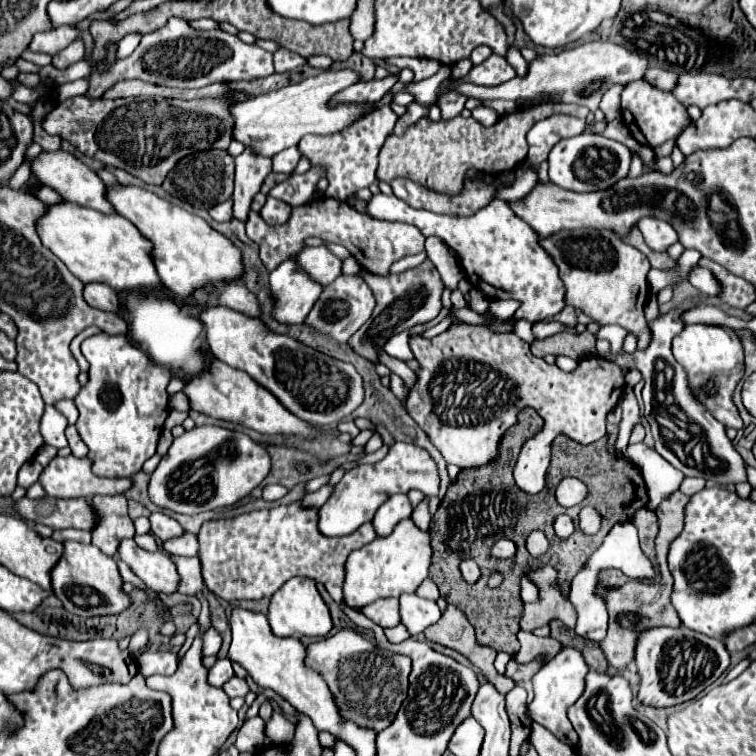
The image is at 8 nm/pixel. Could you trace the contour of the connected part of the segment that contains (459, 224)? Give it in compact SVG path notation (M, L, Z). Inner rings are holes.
M377 193L367 203L367 211L375 219L411 223L417 225L425 237L435 235L443 239L459 257L467 281L473 287L481 289L487 297L499 295L489 299L521 301L521 307L515 313L517 319L529 319L531 323L535 323L559 313L565 307L563 283L557 275L557 265L553 263L551 255L543 251L537 231L533 231L531 225L527 225L521 217L517 217L507 201L493 199L489 205L485 205L471 217L449 217L429 213L423 209L419 211L409 207L395 195Z

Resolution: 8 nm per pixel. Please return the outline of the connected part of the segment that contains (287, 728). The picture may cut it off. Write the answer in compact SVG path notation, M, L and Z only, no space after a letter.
M273 713L271 721L267 723L265 727L265 733L271 737L271 741L275 745L281 745L281 747L289 747L289 743L293 741L293 733L295 733L295 725L283 717L281 713Z

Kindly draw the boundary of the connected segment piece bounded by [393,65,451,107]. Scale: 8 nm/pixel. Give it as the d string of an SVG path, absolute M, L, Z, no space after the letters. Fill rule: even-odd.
M441 66L439 73L433 75L431 79L423 79L423 81L411 81L411 83L401 83L397 81L393 91L405 91L405 93L411 93L415 97L415 103L421 105L421 107L431 107L435 105L437 101L437 89L439 89L439 83L443 79L451 79L451 67Z

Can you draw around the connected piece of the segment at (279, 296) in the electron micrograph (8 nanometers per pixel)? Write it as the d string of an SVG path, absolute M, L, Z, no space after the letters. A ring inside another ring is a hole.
M287 259L271 271L269 283L277 301L273 315L283 323L303 323L323 293L323 285L313 281L307 273L303 275L295 259Z

